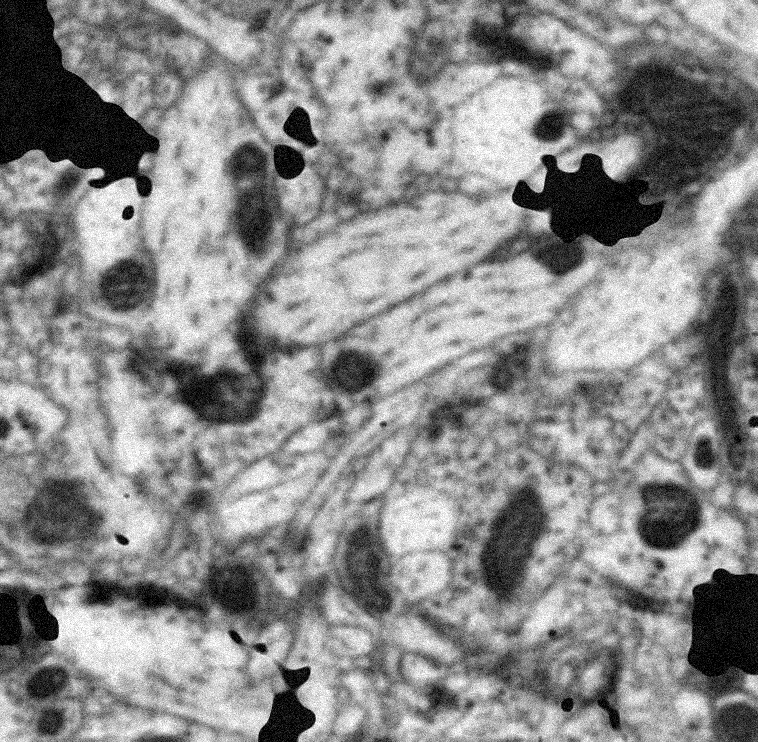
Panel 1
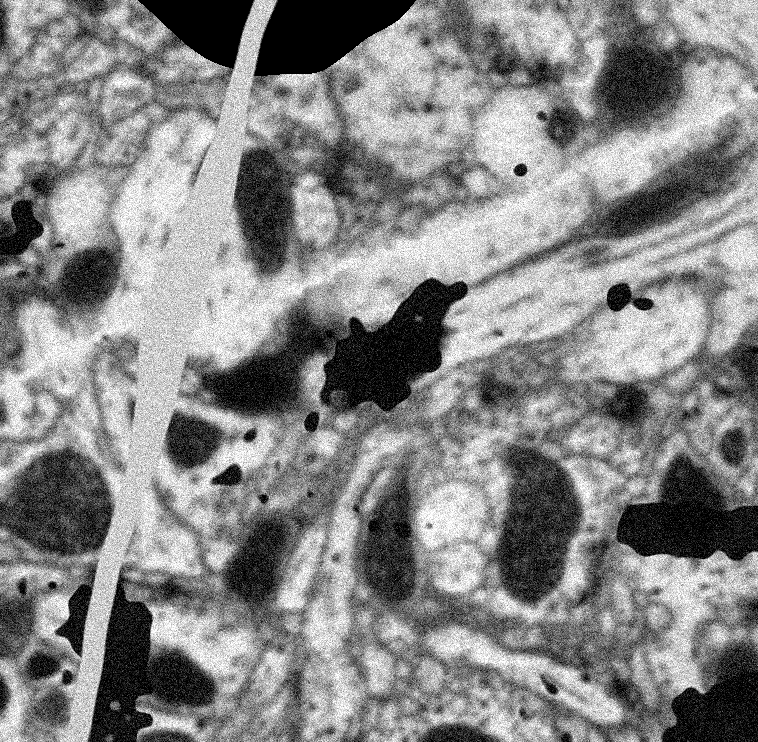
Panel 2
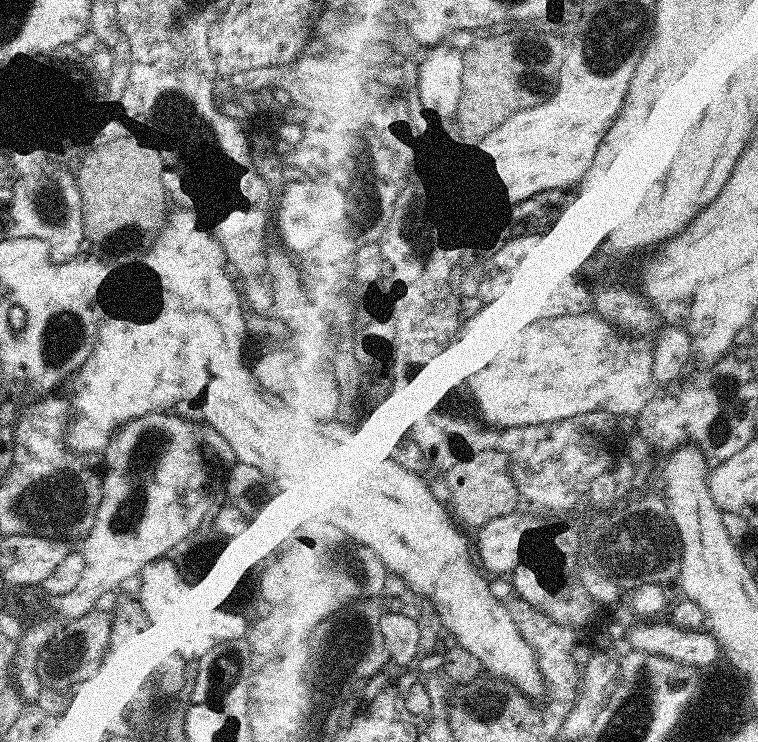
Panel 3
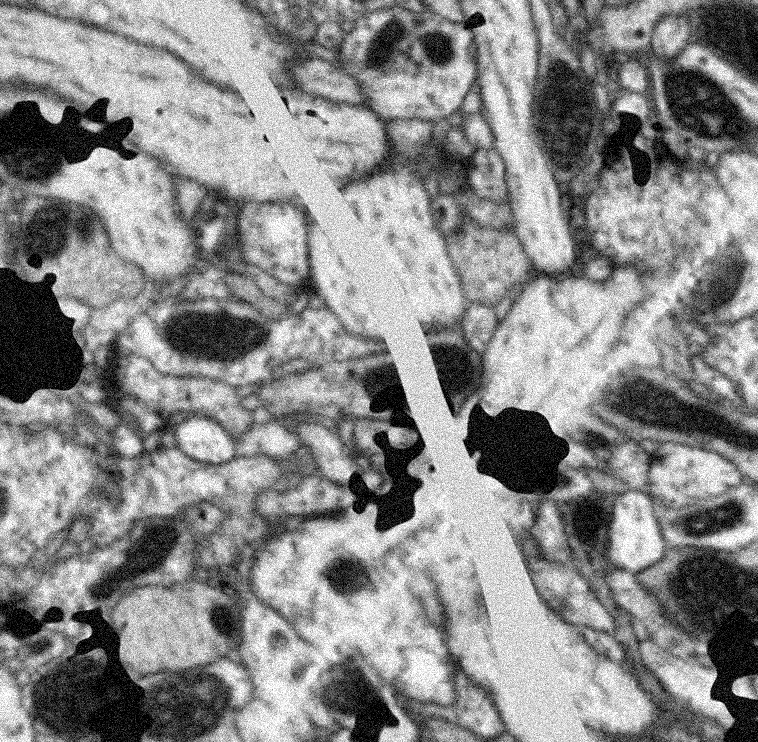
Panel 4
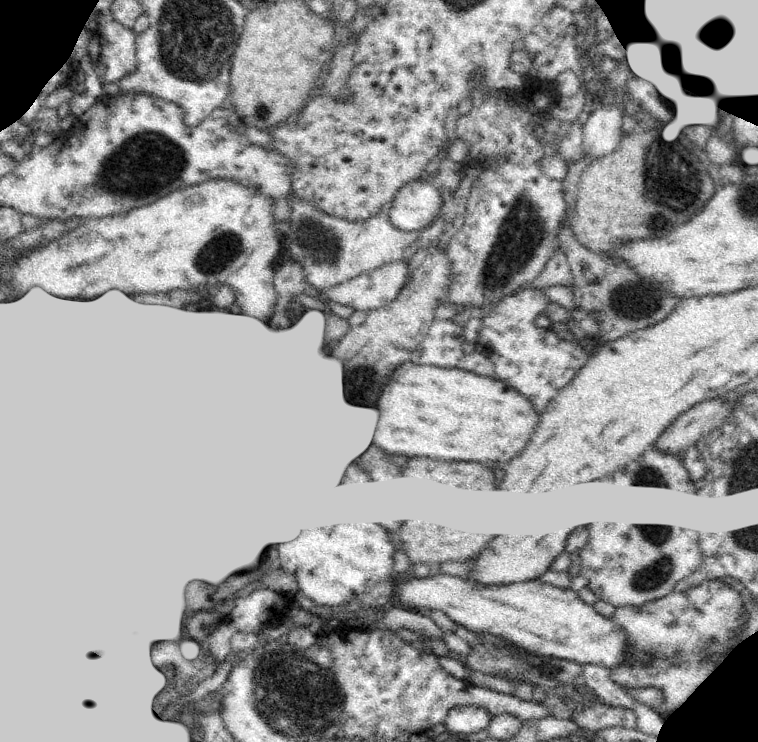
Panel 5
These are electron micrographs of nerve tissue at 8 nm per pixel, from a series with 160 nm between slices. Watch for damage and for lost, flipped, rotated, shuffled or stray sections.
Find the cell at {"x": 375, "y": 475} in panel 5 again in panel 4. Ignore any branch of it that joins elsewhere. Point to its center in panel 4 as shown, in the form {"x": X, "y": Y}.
{"x": 478, "y": 324}

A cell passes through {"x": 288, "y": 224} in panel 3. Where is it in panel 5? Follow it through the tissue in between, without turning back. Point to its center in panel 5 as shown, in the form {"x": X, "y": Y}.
{"x": 416, "y": 205}

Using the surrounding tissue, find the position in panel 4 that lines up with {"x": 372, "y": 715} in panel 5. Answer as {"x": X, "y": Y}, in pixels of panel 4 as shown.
{"x": 675, "y": 208}

